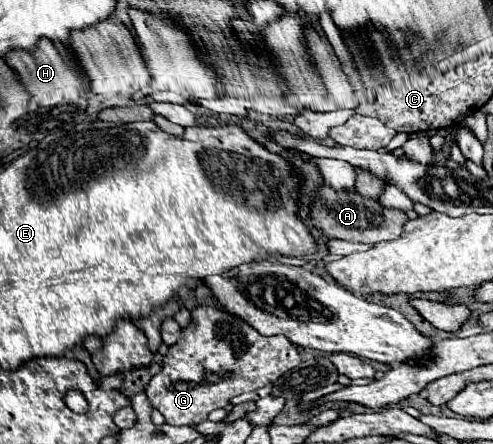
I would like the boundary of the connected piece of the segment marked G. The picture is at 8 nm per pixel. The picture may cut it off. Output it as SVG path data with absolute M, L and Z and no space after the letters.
M199 305L191 311L191 323L177 345L169 347L163 367L151 377L147 397L171 425L201 423L213 409L225 407L235 395L261 389L297 367L301 355L283 335L265 337L243 319L215 305Z

